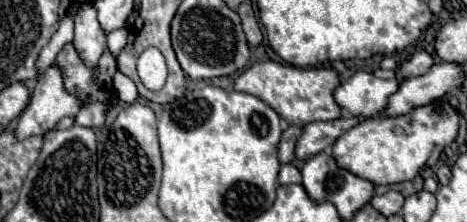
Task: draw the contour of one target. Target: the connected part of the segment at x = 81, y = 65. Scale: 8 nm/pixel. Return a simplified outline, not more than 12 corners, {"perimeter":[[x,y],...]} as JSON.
{"perimeter":[[74,43],[54,67],[82,105],[112,99],[116,59],[108,49],[88,67]]}

